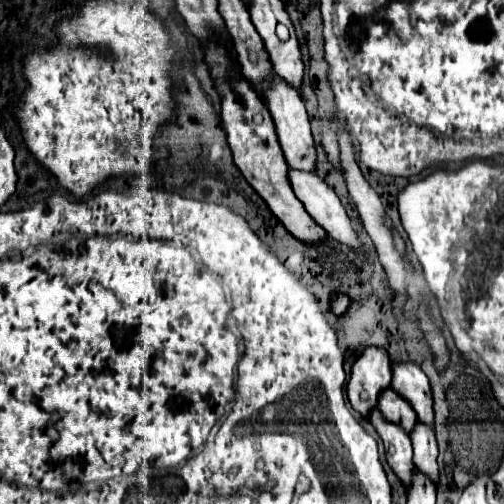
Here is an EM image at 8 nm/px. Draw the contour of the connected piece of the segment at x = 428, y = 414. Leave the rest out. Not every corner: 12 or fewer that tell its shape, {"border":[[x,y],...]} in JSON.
{"border":[[413,361],[391,365],[391,387],[433,427],[429,379]]}

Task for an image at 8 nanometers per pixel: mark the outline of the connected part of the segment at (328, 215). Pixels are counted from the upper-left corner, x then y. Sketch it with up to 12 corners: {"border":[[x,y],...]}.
{"border":[[289,167],[289,183],[317,225],[363,251],[339,197],[317,173]]}

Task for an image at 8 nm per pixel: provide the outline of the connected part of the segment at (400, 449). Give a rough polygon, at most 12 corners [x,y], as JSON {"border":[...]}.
{"border":[[377,407],[369,421],[383,439],[387,463],[407,485],[413,449],[403,427],[387,423]]}

